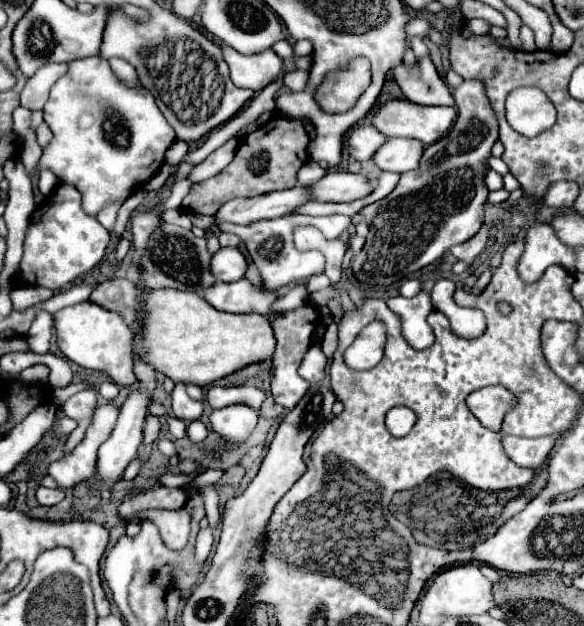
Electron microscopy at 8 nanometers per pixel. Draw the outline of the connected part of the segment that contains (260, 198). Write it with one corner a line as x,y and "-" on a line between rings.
293,187
275,193
263,193
249,199
231,199
215,215
215,225
227,221
237,225
249,225
263,219
275,219
291,213
297,205
311,201
307,187

